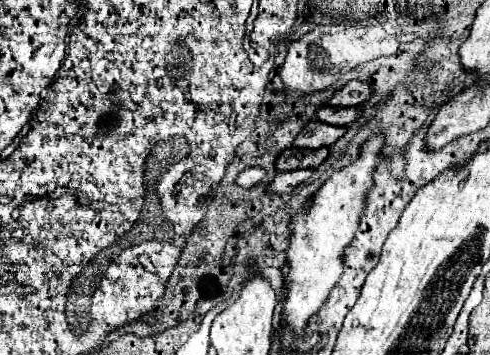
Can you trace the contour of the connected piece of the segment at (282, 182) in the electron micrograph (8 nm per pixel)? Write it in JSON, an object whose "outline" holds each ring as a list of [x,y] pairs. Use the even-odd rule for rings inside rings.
{"outline":[[[297,169],[297,171],[285,171],[277,173],[273,183],[269,183],[271,193],[291,193],[297,185],[305,183],[313,175],[313,169]]]}

